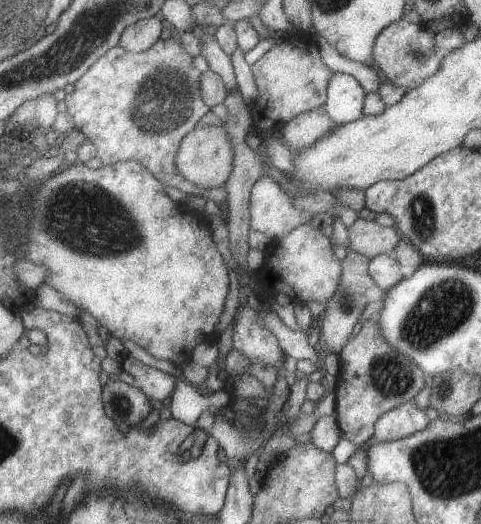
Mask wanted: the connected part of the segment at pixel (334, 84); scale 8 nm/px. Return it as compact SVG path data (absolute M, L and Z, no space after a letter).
M331 72L326 84L326 100L323 106L335 125L340 126L363 116L362 107L366 93L354 77Z

